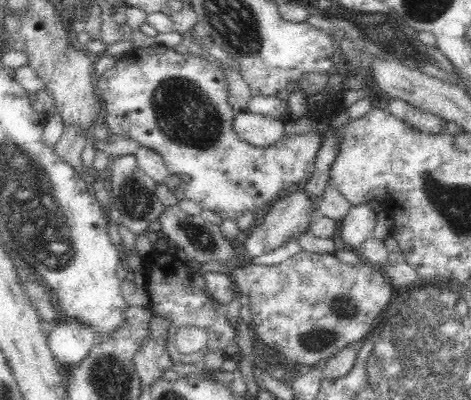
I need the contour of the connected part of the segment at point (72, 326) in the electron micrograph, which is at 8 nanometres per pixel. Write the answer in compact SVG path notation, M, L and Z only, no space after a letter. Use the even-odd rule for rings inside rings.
M72 319L55 324L46 335L54 359L63 368L82 363L97 341L92 327Z

